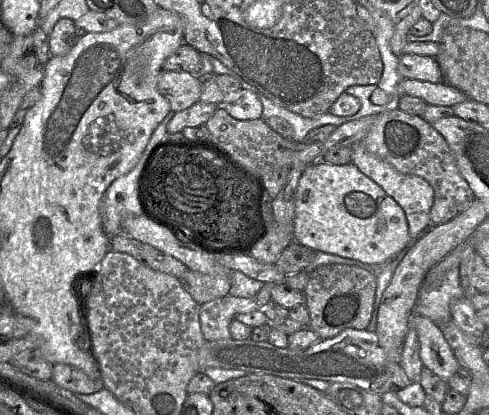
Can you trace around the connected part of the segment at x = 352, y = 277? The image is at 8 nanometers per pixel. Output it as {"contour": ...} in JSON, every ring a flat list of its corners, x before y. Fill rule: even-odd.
{"contour":[[328,264,316,268,309,274,308,283,304,289,305,304,310,314,309,328,316,332,320,339,333,338,349,328,366,330,373,313,376,289,377,278,367,268,346,264]]}

